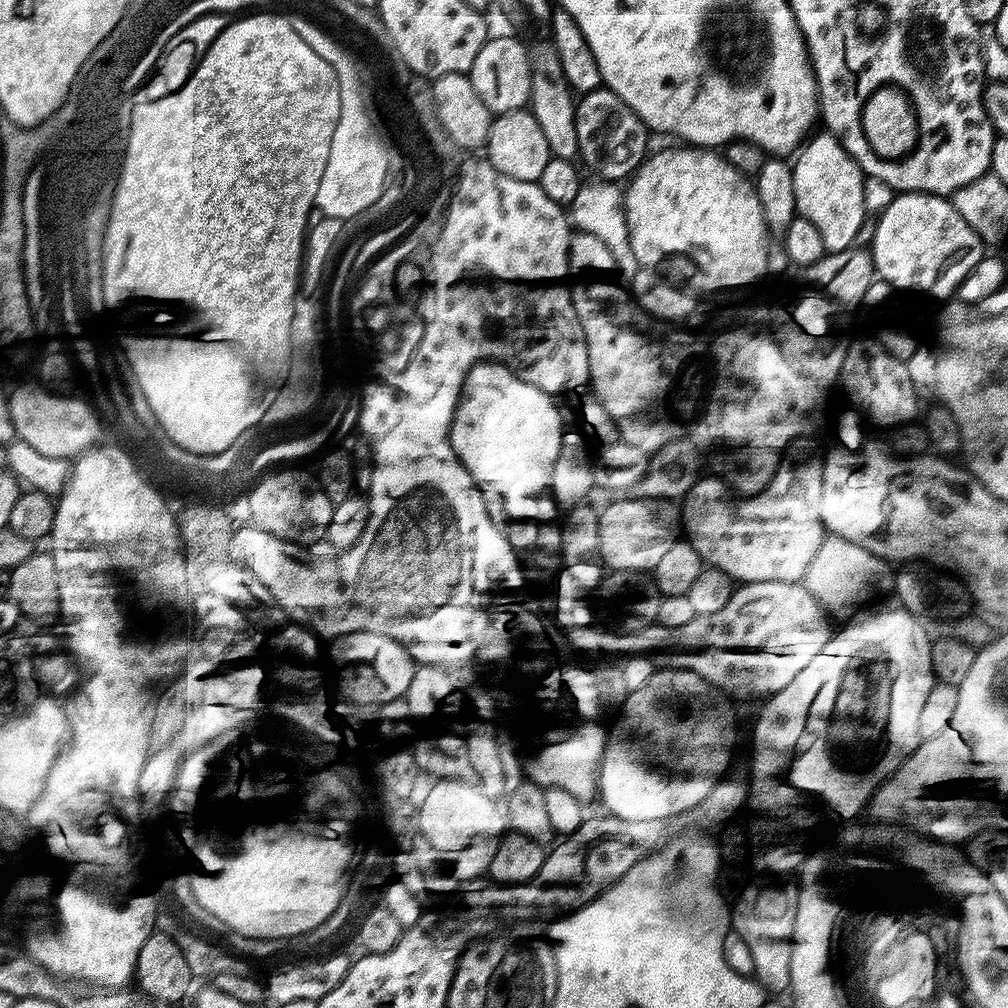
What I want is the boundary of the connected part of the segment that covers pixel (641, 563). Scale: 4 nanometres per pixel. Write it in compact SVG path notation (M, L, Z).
M624 498L613 499L616 501L600 512L600 559L618 572L647 573L655 569L658 558L677 539L677 513L672 513L673 505L667 500L620 499Z

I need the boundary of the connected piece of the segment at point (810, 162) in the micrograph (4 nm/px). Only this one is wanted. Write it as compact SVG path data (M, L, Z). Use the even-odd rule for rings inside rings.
M827 130L818 132L795 153L791 161L794 202L799 216L806 218L806 222L810 222L818 229L818 234L822 234L825 249L828 252L841 252L853 247L854 234L866 219L864 213L866 177L851 154L840 145L839 140L831 132Z

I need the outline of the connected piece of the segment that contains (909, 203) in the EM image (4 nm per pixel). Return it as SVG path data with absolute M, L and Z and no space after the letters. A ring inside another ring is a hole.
M901 192L893 195L893 200L884 208L884 213L876 220L876 229L870 245L872 267L875 275L893 289L905 288L908 292L925 292L928 296L937 296L944 300L951 297L962 278L978 266L978 262L986 254L985 245L980 235L975 232L954 210L951 199L942 196L929 196L926 192Z

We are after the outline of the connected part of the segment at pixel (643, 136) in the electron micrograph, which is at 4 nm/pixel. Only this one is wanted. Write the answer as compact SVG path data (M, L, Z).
M607 86L583 93L575 105L579 159L584 159L593 177L609 182L627 181L649 151L649 129L645 128L638 114L634 114L634 110L630 110L630 106L626 106L626 102L622 102L622 98L618 98L618 94L614 94Z

